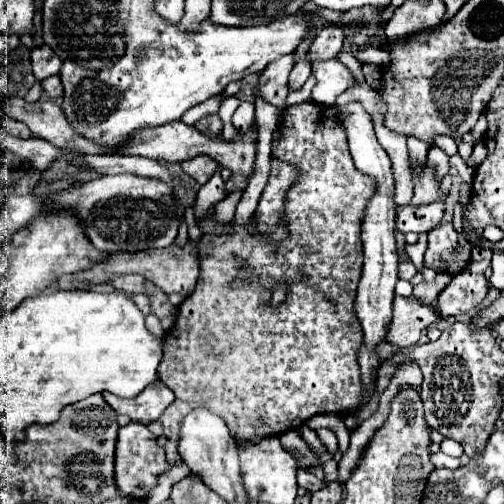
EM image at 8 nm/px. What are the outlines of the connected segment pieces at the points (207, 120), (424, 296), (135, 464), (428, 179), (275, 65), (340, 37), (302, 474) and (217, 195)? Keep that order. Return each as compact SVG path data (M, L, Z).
M214 113L214 115L206 115L206 117L202 117L200 121L196 121L194 127L196 127L200 133L204 133L206 137L218 137L220 131L222 131L222 121L220 121L220 117Z
M438 273L436 275L436 281L434 283L428 283L428 281L422 281L414 287L414 299L420 301L422 305L432 305L434 303L434 297L438 297L438 293L450 283L450 277L446 277L446 273Z
M128 423L126 427L120 427L118 431L118 443L116 443L116 485L122 495L144 499L148 491L156 485L156 477L168 469L168 461L164 457L164 449L156 443L156 437L148 431L142 423Z
M426 167L426 169L416 177L416 181L414 181L416 187L414 187L414 197L412 197L412 201L420 203L420 205L432 203L432 201L438 197L438 183L440 183L440 181L434 179L434 173Z
M294 53L282 55L280 59L268 63L260 73L260 95L272 105L282 107L288 93L288 73L294 67Z
M328 23L318 31L310 47L310 53L322 59L332 59L342 49L342 45L344 45L344 27L338 23Z
M298 467L298 485L308 489L308 491L314 491L314 489L322 489L324 481L316 479L316 475L310 473L310 469L304 469L304 467Z
M218 169L218 171L214 173L214 177L200 187L200 197L198 197L196 205L194 205L194 221L196 221L196 223L200 223L200 221L204 219L206 211L208 211L214 203L218 203L218 201L222 201L222 199L226 197L226 187L224 187L224 185L226 185L226 183L224 183L224 179L222 179L222 175L220 175L220 169Z

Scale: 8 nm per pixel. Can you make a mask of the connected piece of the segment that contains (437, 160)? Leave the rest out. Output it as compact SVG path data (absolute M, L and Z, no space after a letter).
M432 145L430 151L428 151L428 163L438 173L438 177L444 177L448 173L448 165L446 165L448 163L448 155L442 153L442 149L438 149L436 145Z

